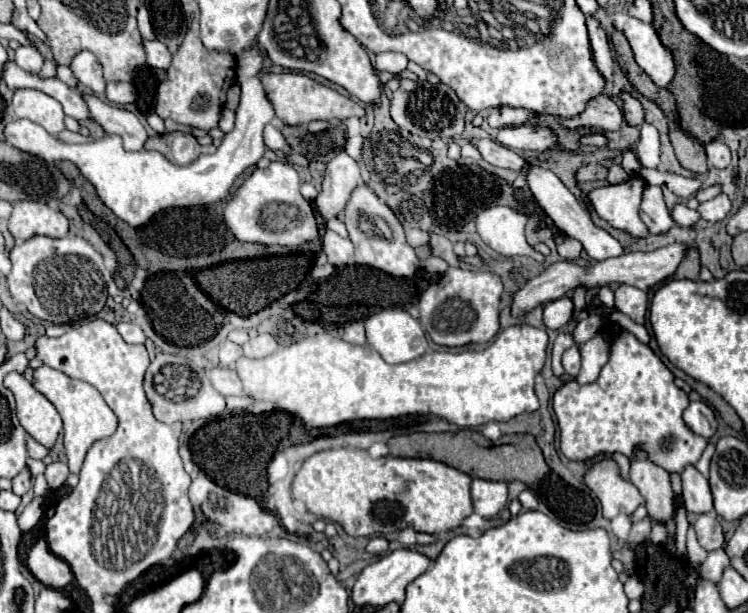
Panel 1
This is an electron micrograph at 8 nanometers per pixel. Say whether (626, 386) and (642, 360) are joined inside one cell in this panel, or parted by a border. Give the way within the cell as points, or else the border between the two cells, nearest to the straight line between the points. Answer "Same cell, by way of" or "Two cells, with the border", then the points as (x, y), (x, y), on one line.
Same cell, by way of (632, 372)

